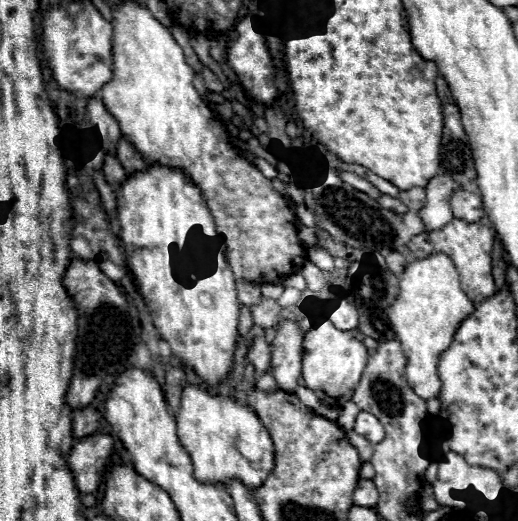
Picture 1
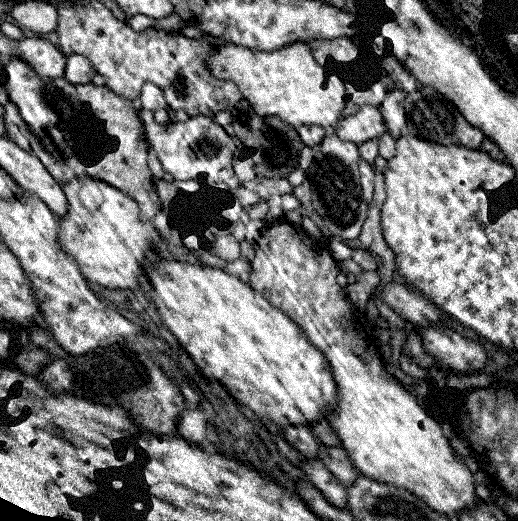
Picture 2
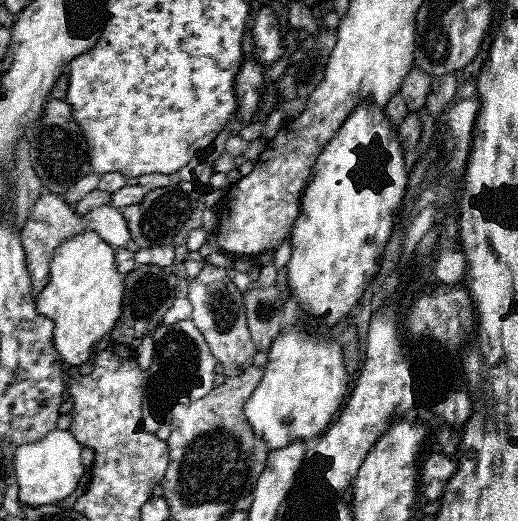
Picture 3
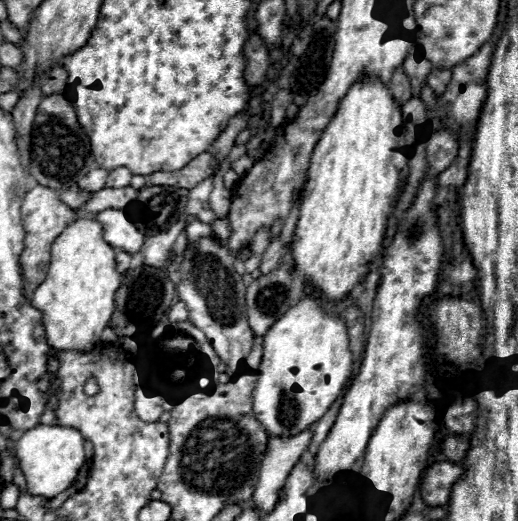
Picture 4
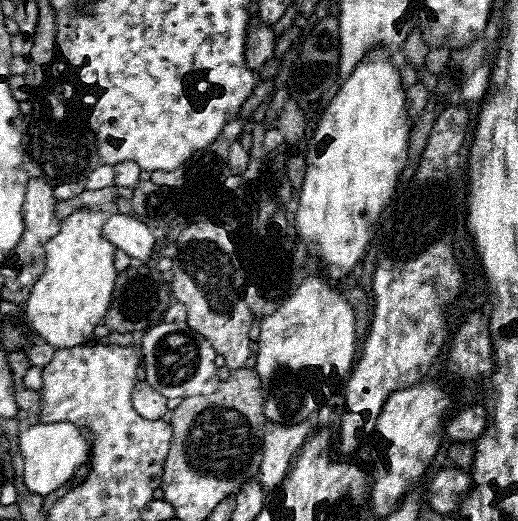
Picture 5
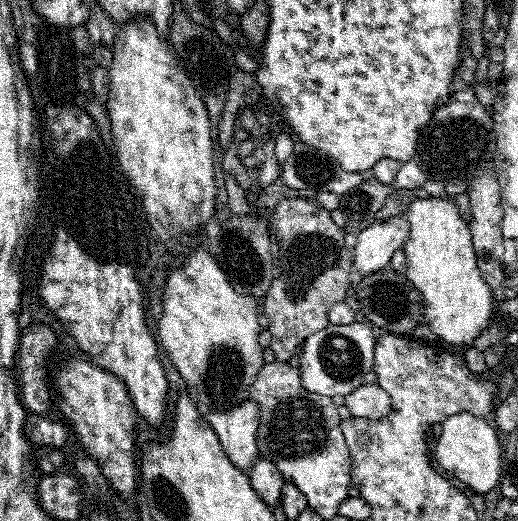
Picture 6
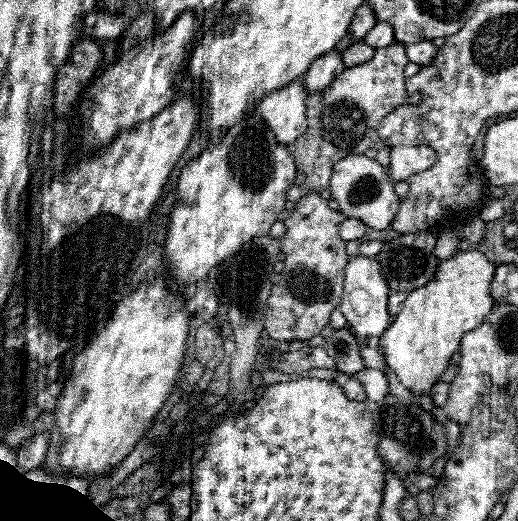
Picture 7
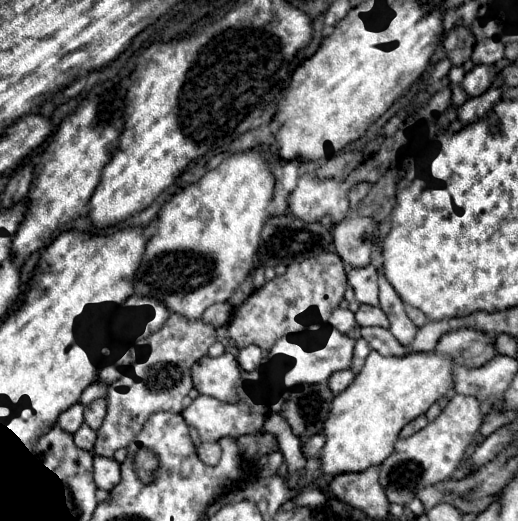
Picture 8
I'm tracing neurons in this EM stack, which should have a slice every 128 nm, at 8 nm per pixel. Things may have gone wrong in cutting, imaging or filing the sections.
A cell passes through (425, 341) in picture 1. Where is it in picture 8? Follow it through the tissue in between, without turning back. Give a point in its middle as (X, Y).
(386, 394)

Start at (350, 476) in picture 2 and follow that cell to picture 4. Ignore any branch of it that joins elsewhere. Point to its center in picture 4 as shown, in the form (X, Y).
(417, 69)

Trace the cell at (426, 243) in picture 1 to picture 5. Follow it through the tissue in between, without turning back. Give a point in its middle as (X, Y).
(14, 281)

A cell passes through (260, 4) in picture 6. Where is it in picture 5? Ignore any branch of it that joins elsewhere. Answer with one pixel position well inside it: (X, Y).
(260, 49)

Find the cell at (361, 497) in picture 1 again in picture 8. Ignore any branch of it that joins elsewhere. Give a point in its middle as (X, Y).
(106, 471)

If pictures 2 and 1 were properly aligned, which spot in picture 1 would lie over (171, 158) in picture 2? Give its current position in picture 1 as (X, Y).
(318, 381)

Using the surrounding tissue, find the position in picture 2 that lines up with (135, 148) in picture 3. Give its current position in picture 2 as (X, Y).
(411, 190)

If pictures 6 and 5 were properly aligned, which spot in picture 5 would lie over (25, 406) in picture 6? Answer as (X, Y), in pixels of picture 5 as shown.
(492, 406)

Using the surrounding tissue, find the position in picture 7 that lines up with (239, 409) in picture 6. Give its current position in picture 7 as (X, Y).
(284, 113)

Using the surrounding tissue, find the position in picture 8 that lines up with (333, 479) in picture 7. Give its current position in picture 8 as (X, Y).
(489, 268)

